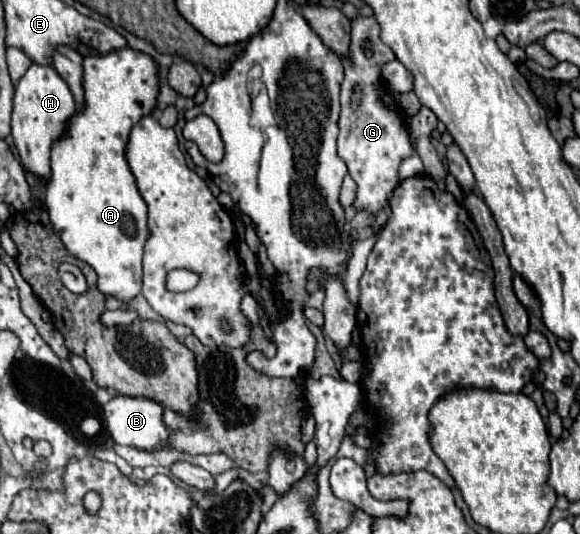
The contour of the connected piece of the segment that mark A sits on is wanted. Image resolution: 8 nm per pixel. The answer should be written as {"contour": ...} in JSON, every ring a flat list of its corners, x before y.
{"contour":[[120,49,120,51,114,51,106,57,84,57,84,91,86,91,86,107,84,111,76,113,68,125,68,131,62,139,58,139,52,147,52,177,48,181,48,187,46,187,46,207,48,207,48,215,50,215,50,223,52,223,52,229,60,235,64,247,68,249,68,253,84,263,88,263,96,275,98,275,98,281,96,281,96,287,106,295,106,297,116,297,120,301,130,301,134,299,140,291,142,291,142,255,144,255,144,243,148,241,148,225,146,225,146,203,144,199,140,197,138,189,136,189,136,181,134,181,134,175,126,163,126,155,124,155,124,149,126,149,126,141,128,141,128,135,130,135,130,129,144,117,144,115,150,115,154,105,156,105,156,95,158,95,158,67,154,63,152,57,144,55,144,53,138,53,134,49]]}

